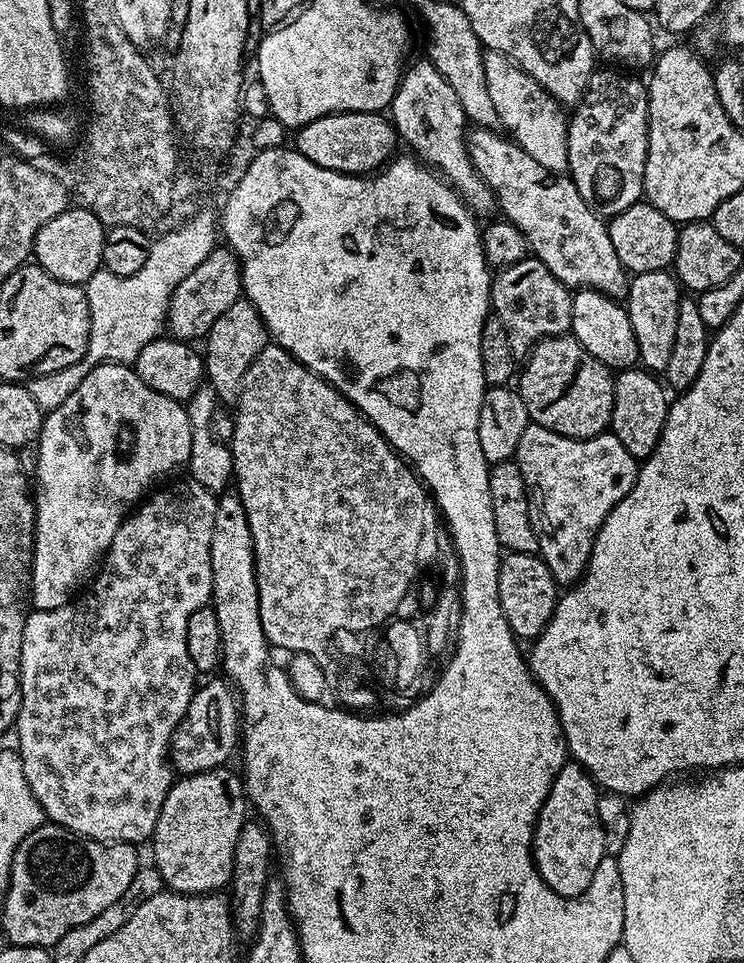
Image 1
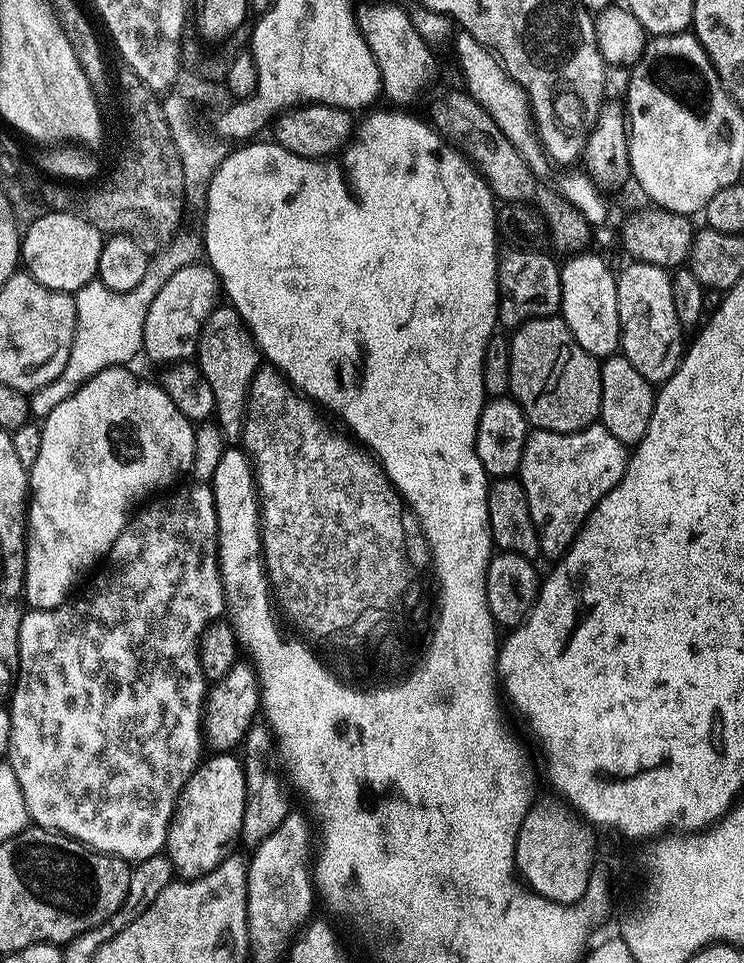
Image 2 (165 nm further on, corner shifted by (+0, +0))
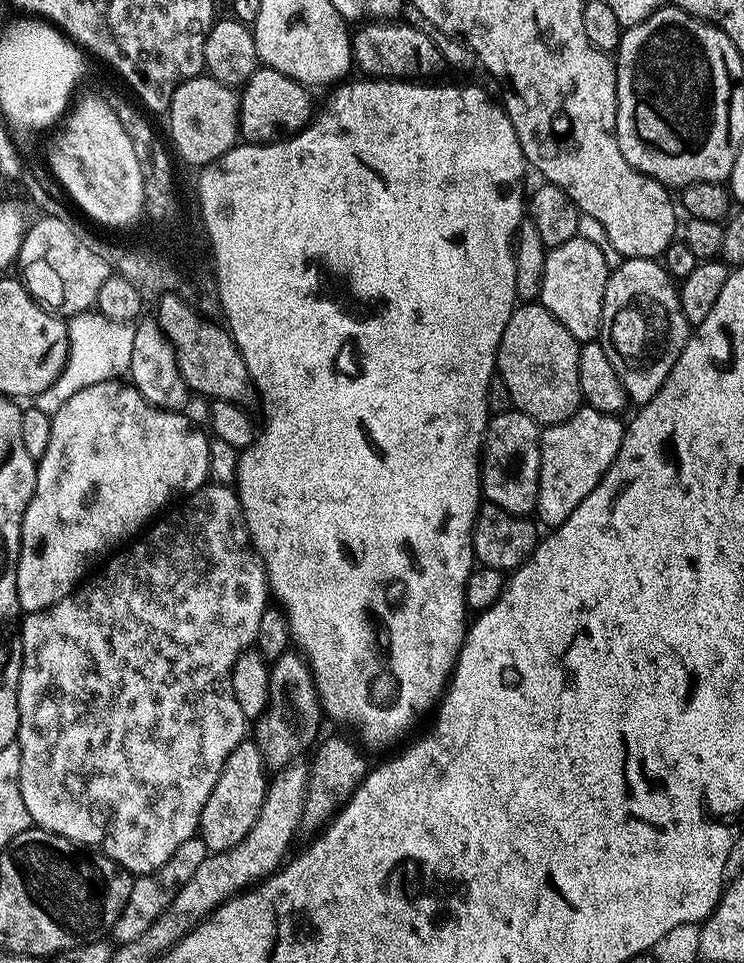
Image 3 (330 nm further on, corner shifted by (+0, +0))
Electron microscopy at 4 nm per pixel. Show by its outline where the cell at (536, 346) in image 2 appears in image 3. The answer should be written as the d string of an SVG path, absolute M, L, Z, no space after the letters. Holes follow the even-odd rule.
M524 302L513 307L496 351L496 372L506 382L506 390L510 390L515 411L526 414L540 426L570 419L582 407L579 361L580 344L543 304Z

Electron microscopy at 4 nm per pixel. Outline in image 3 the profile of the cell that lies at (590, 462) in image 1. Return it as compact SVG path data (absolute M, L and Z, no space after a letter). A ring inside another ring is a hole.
M582 406L573 414L570 419L562 421L560 424L549 424L540 433L540 473L538 474L538 484L536 490L535 515L540 515L539 523L545 524L545 529L555 530L578 510L582 498L598 486L598 482L606 474L606 470L614 462L618 450L622 446L624 437L625 421L616 416L608 416L604 412L599 412L593 408Z

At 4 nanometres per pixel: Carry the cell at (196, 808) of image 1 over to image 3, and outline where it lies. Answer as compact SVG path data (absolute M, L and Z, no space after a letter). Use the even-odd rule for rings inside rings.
M245 738L240 745L226 758L218 774L218 780L214 782L214 788L210 790L210 796L206 798L200 814L198 827L198 839L208 848L209 853L225 852L250 834L254 822L264 805L266 795L266 770L264 763L258 754L255 740Z

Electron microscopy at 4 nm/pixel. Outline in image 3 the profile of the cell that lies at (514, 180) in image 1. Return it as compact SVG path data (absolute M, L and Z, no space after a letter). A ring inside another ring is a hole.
M370 22L366 28L355 29L352 36L352 58L357 69L373 72L376 78L391 78L400 82L405 78L428 78L446 68L444 58L426 35L408 22Z

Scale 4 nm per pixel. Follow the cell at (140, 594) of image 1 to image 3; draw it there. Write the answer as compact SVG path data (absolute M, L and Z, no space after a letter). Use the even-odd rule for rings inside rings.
M208 482L181 500L184 501L173 512L165 511L151 527L141 531L111 557L113 560L104 568L104 580L89 579L56 604L41 612L27 613L18 641L22 654L18 686L20 785L22 802L26 802L26 810L30 810L33 825L89 850L99 850L133 874L156 872L182 842L197 835L202 806L210 796L226 758L245 739L246 719L232 692L232 668L240 653L255 645L270 592L257 557L247 547L244 549L236 537L236 524L238 528L241 514L235 491L223 483Z

